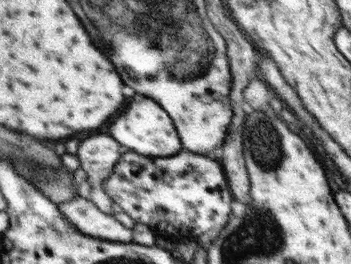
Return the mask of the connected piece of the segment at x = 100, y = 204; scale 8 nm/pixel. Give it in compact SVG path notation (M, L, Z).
M106 134L86 138L76 152L80 169L86 172L90 182L90 201L98 210L108 215L112 215L114 202L106 195L104 182L110 178L120 155L120 144L116 144L116 140Z

